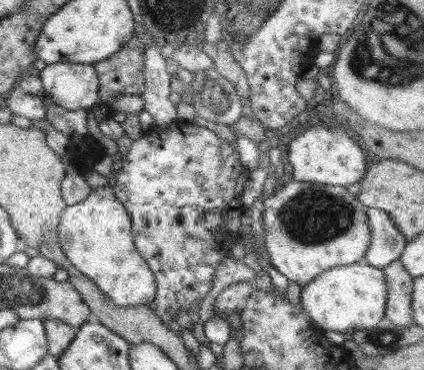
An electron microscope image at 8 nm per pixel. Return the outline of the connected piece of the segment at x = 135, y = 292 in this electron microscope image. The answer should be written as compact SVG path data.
M102 186L93 189L89 196L80 203L67 205L62 212L58 225L58 238L60 248L71 261L71 264L85 276L88 276L98 289L106 294L112 304L129 307L150 305L156 295L156 282L154 274L146 263L146 260L135 249L131 215L127 209L117 200L113 187Z

